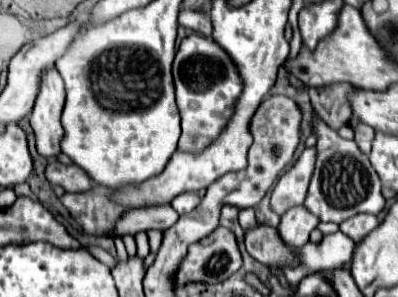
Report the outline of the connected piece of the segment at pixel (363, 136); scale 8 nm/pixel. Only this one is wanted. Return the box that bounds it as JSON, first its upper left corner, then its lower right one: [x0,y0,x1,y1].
[354,123,374,153]

